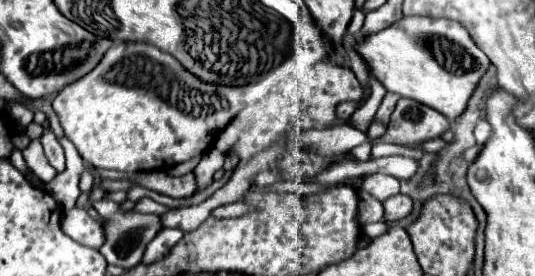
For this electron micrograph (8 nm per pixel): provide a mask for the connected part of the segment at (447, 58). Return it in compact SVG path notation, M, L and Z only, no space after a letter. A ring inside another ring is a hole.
M402 18L394 26L356 44L356 50L388 92L426 104L450 122L466 110L470 96L490 66L488 56L458 22L434 18Z

